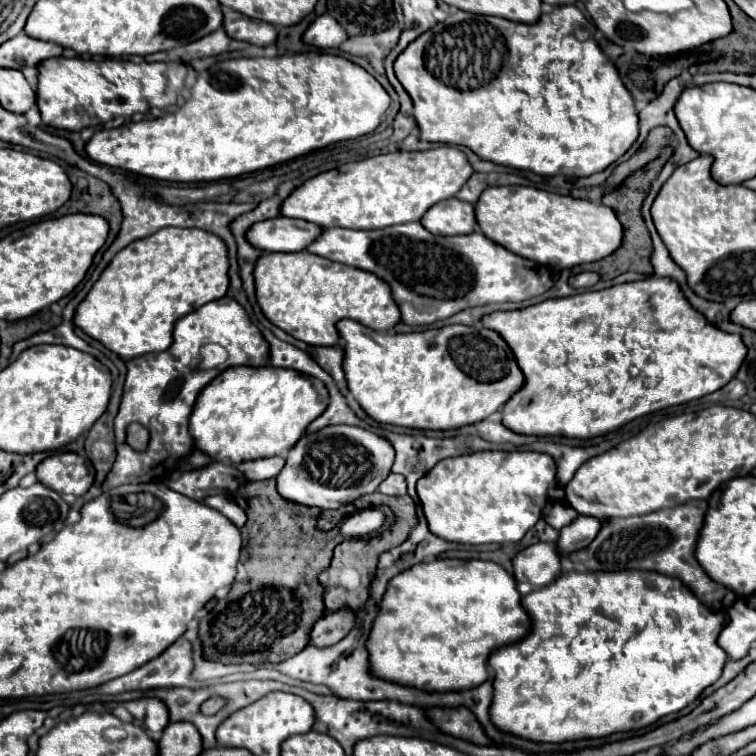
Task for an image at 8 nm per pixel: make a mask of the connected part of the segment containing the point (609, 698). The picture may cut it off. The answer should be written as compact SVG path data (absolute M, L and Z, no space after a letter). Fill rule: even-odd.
M623 570L623 572L565 572L549 586L537 588L523 598L523 606L529 612L533 626L531 632L517 644L503 646L495 650L489 658L489 666L495 670L493 680L493 704L491 704L491 720L497 728L535 740L535 742L549 742L561 744L567 740L583 740L583 738L603 738L613 732L627 732L645 728L659 718L679 712L691 702L699 698L699 694L711 686L723 670L727 654L719 648L717 638L725 626L725 612L713 612L703 602L693 596L693 592L679 580L671 576L663 576L659 572L643 572L643 570Z

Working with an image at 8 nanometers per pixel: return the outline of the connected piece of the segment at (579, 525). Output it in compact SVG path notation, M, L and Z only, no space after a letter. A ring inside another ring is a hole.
M577 516L569 526L561 530L561 536L557 540L559 552L571 554L587 548L591 540L595 540L599 528L601 528L599 520L591 520L591 516Z

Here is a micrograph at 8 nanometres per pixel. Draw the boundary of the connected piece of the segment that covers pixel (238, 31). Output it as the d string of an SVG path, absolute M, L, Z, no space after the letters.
M223 8L223 16L225 16L223 28L225 28L227 36L231 36L235 40L243 40L243 42L257 44L257 46L269 46L277 38L275 28L267 22L251 20L251 18L243 16L241 12L233 12L229 8Z

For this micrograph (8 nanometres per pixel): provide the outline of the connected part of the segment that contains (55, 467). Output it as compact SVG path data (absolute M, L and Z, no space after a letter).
M59 452L39 464L37 478L41 484L59 494L83 496L95 480L95 470L85 456L75 452Z

